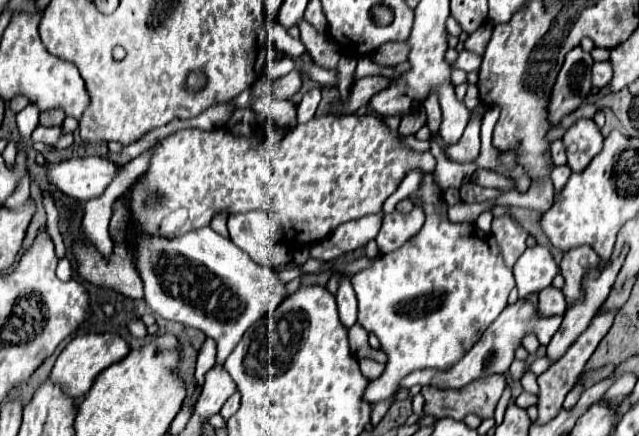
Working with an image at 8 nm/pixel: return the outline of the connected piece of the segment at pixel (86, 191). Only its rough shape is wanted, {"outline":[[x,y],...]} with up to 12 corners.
{"outline":[[107,157],[49,165],[47,183],[89,201],[121,167]]}

